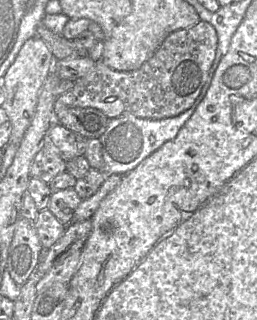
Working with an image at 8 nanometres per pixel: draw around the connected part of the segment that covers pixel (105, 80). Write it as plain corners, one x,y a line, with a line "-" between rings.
201,20
193,27
170,33
153,56
134,71
116,71
98,60
90,72
75,80
70,90
55,99
55,121
60,112
71,108
96,108
109,119
125,114
146,119
163,119
179,115
188,110
199,96
214,61
217,45
218,36
215,28
210,23

